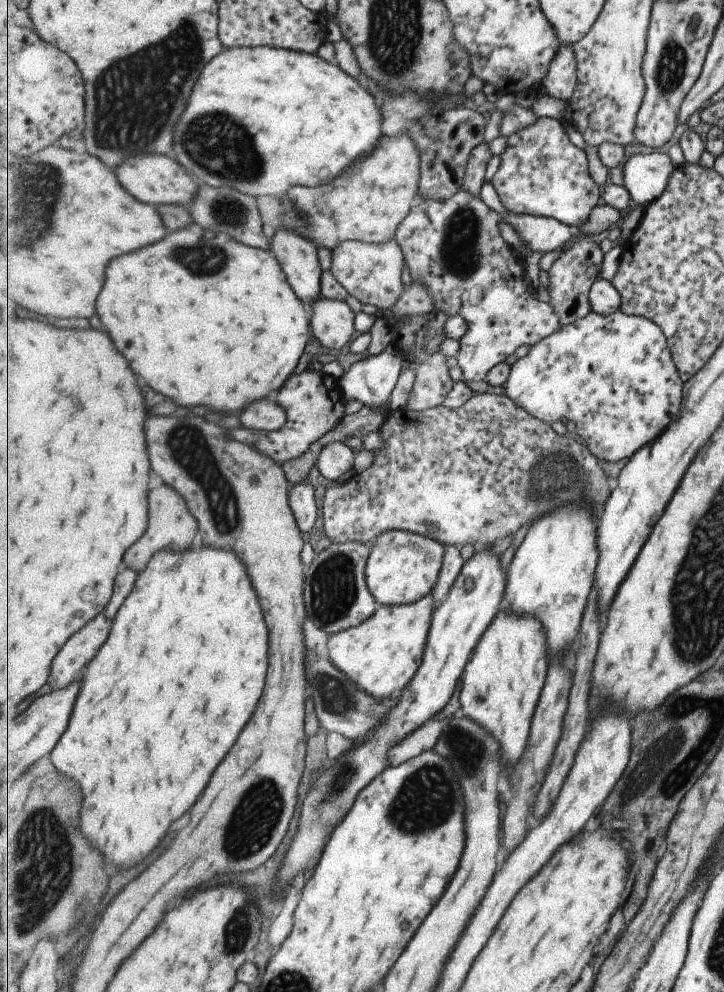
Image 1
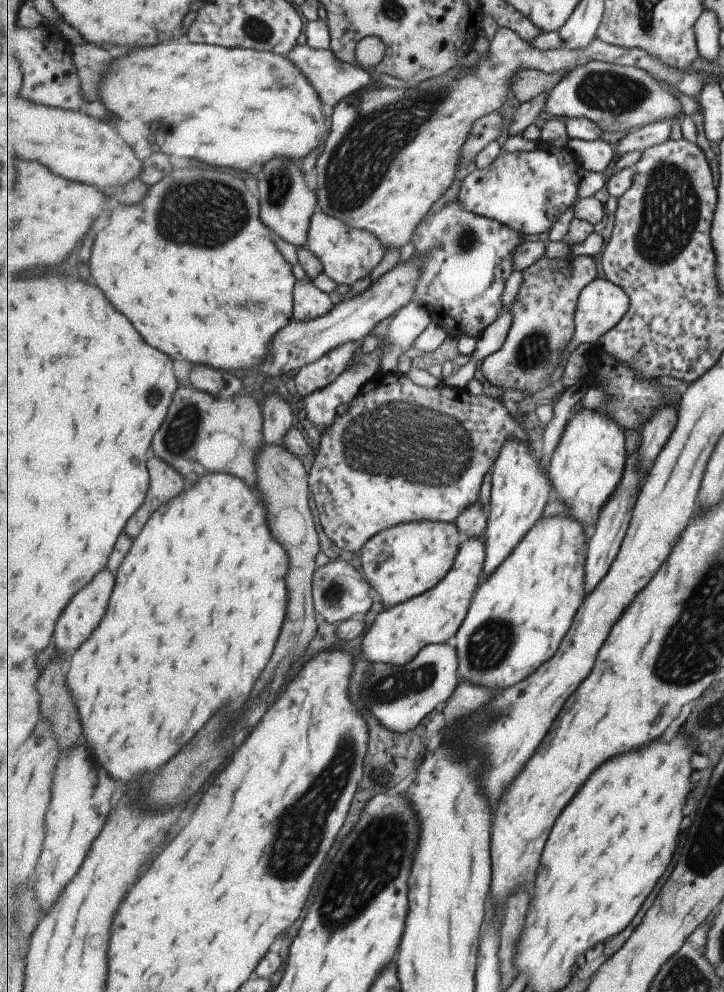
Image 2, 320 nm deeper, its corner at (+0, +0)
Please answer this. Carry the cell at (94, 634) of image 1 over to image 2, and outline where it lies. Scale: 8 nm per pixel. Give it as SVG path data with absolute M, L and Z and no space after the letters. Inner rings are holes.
M107 568L95 578L83 592L71 600L63 616L57 621L53 642L61 654L71 656L95 630L101 616L105 616L111 592L115 588L115 576Z

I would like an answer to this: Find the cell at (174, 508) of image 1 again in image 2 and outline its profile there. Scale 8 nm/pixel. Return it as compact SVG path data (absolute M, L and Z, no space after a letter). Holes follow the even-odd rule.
M153 456L153 460L149 460L149 468L151 468L151 488L149 488L149 500L145 502L143 508L139 508L139 512L135 512L133 520L127 524L127 532L137 538L143 530L143 526L147 524L147 520L151 518L151 514L165 502L169 502L173 496L177 496L183 486L185 480L183 476L169 466L165 460Z

